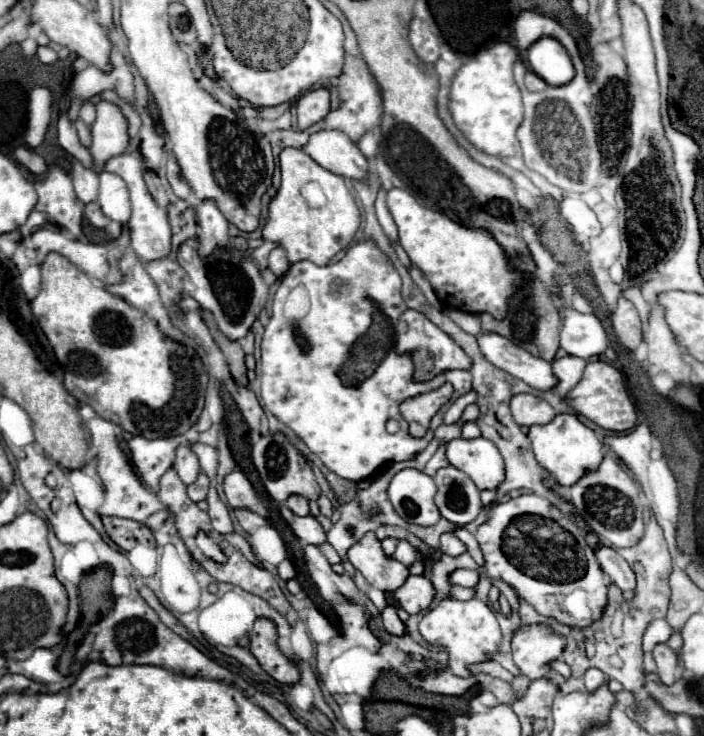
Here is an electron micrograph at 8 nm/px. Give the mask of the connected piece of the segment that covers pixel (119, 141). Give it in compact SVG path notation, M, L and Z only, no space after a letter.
M109 101L97 103L97 119L89 127L91 129L91 147L89 153L93 157L93 171L101 173L105 163L115 157L123 155L129 147L129 125L123 111Z

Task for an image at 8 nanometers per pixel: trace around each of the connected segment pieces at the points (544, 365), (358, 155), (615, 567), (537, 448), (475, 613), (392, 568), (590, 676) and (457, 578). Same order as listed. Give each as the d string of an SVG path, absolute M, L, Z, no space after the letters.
M481 333L477 335L477 341L481 347L481 353L495 367L525 381L533 389L553 391L559 385L559 379L553 373L553 365L529 355L523 347L515 345L513 341L495 333Z
M319 131L311 135L303 147L321 167L355 181L365 181L369 175L369 159L357 149L357 145L339 131Z
M585 531L585 541L595 551L595 557L597 557L603 573L609 577L609 581L621 589L625 599L633 599L635 575L633 575L633 569L629 567L629 563L615 549L601 545L601 537L595 531Z
M559 413L547 425L533 425L527 437L539 465L555 475L557 483L563 487L571 487L573 483L577 483L577 479L581 479L581 475L585 475L585 471L593 471L593 467L601 465L603 441L573 413Z
M451 597L441 601L433 611L429 611L423 617L423 621L419 623L419 631L429 643L441 645L447 649L449 669L453 675L459 675L459 677L467 677L469 675L467 665L489 659L491 653L497 651L501 645L501 629L499 629L497 617L491 611L491 607L481 603L479 599L457 601Z
M373 531L365 533L361 541L349 549L347 559L373 587L381 591L393 591L393 587L401 587L409 577L409 567L399 563L395 557L387 557Z
M595 667L585 673L585 687L587 687L587 691L595 691L603 681L605 681L603 671L599 671L599 669L595 669Z
M459 569L451 575L451 585L461 585L461 587L477 587L479 583L479 575L477 571L469 571L469 569Z

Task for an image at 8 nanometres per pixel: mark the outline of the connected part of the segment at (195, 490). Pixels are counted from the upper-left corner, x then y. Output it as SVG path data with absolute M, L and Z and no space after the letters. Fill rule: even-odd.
M199 473L197 481L187 487L187 495L189 495L191 501L197 503L197 501L201 501L201 499L207 497L207 489L209 489L209 479L207 479L205 473Z

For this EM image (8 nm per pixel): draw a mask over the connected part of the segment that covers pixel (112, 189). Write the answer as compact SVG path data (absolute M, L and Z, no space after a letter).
M99 175L101 187L99 187L99 199L101 211L121 225L129 223L131 215L131 203L129 203L129 191L121 177L117 175Z

